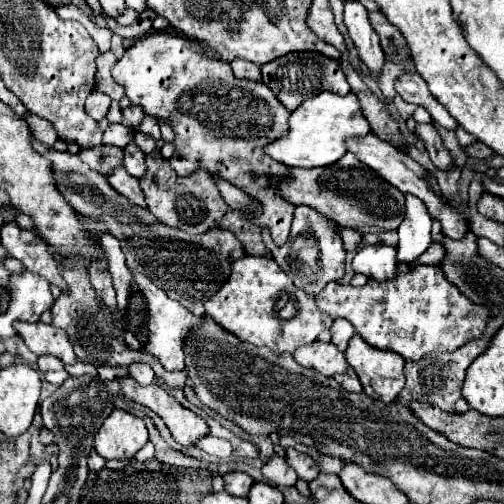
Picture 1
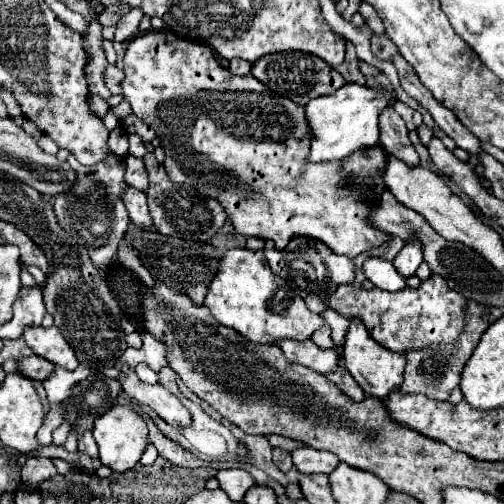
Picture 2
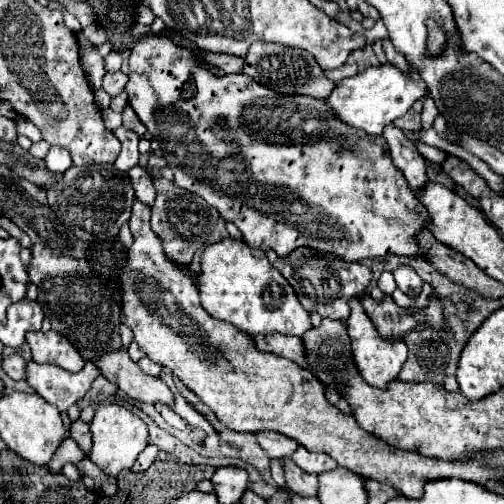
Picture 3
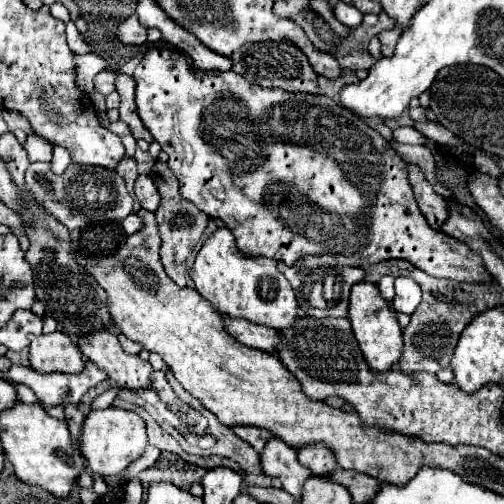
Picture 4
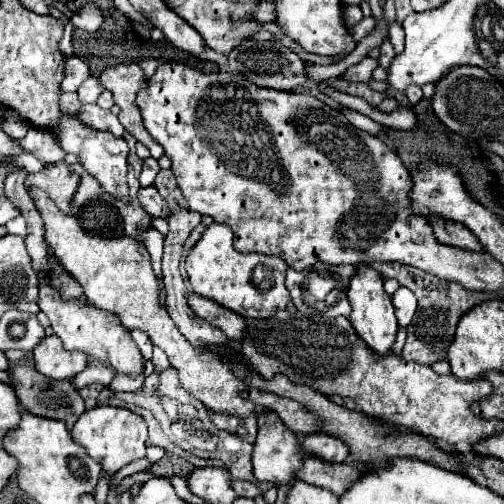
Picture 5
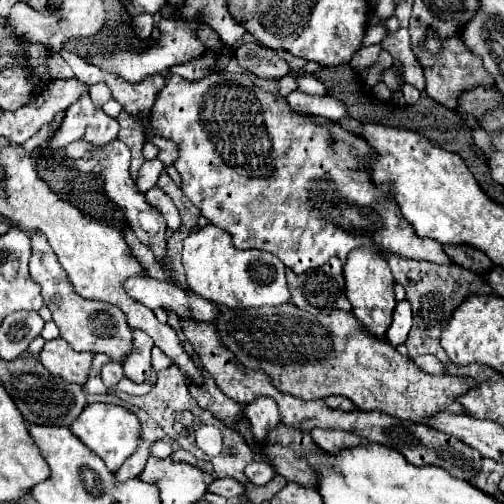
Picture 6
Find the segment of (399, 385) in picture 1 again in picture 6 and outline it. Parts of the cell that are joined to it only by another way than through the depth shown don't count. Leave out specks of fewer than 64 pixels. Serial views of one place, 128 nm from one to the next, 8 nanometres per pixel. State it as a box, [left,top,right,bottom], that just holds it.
[344,248,396,338]

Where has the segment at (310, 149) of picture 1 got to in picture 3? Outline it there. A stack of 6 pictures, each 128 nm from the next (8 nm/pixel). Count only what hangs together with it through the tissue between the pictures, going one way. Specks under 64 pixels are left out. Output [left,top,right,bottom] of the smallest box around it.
[326,62,424,134]

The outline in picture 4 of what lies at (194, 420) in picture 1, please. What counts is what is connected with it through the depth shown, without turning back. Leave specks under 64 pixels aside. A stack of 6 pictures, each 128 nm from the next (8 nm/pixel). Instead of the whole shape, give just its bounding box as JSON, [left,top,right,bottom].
[78,328,152,390]

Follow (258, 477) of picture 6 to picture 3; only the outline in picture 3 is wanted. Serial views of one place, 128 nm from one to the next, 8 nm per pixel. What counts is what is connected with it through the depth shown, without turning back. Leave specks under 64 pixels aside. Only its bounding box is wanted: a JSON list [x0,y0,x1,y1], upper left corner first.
[282,458,318,496]

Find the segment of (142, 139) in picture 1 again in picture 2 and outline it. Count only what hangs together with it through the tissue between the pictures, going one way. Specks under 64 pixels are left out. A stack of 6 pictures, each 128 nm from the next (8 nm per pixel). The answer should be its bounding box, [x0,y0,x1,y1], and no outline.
[128,134,146,158]

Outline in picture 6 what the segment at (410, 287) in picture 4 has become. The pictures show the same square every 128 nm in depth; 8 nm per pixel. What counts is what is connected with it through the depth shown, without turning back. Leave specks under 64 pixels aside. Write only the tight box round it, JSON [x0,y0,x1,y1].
[386,300,412,346]

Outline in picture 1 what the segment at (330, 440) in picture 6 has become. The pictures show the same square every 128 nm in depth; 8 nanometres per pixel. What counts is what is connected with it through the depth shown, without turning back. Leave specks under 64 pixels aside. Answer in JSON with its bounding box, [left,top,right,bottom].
[286,448,320,482]

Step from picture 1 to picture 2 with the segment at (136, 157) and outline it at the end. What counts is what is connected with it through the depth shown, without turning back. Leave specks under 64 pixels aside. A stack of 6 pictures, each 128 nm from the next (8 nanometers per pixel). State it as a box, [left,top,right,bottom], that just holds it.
[126,156,148,192]

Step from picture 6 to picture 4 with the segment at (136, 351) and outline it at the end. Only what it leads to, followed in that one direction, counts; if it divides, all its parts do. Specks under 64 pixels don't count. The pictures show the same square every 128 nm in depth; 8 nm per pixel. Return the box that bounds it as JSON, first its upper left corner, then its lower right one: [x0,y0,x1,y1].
[92,386,118,410]

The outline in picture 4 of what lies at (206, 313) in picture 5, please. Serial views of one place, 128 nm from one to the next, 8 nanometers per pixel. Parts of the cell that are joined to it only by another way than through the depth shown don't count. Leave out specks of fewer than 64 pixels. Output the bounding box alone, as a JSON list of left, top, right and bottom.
[222,316,280,354]

